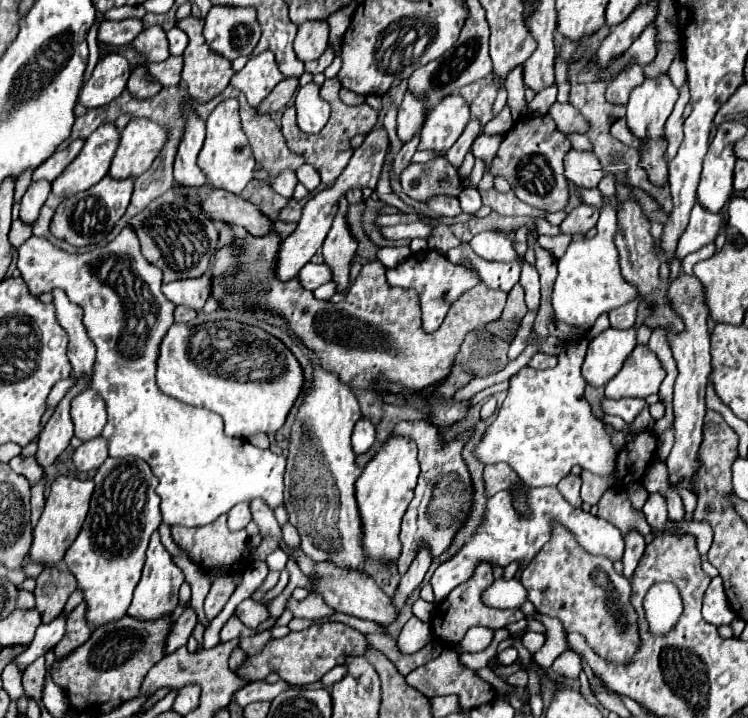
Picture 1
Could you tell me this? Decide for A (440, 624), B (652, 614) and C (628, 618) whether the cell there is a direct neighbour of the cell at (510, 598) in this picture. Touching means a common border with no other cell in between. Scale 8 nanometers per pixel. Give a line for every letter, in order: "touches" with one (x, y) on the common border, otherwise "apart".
A: touches (492, 606)
B: apart
C: touches (525, 589)

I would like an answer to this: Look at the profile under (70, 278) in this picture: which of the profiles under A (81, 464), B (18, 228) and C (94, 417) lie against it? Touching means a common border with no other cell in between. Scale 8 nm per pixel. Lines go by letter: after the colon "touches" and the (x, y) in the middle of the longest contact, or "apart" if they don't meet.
A: touches (107, 444)
B: touches (25, 241)
C: touches (105, 406)

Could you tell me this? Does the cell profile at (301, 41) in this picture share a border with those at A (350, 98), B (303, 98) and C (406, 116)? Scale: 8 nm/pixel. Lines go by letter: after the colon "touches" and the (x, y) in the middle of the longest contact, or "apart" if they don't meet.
A: apart
B: apart
C: apart

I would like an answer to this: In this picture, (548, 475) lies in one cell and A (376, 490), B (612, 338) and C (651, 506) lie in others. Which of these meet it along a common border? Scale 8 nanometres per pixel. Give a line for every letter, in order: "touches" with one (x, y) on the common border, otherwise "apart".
A: apart
B: touches (583, 363)
C: apart

